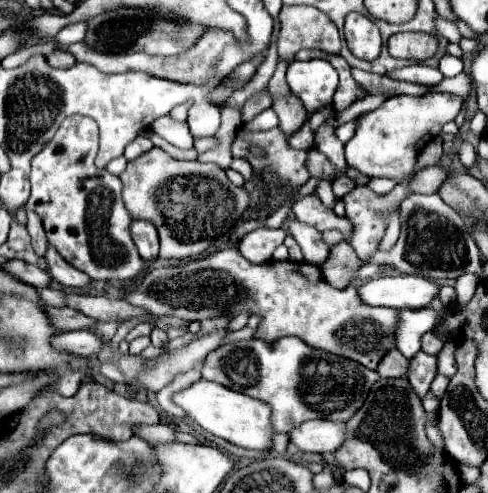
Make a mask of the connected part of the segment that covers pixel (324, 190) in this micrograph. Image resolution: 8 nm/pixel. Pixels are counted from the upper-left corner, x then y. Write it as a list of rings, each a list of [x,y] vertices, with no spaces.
[[[320,180],[316,186],[316,196],[322,200],[322,204],[326,204],[328,208],[334,208],[336,196],[332,192],[332,182],[330,180]]]

